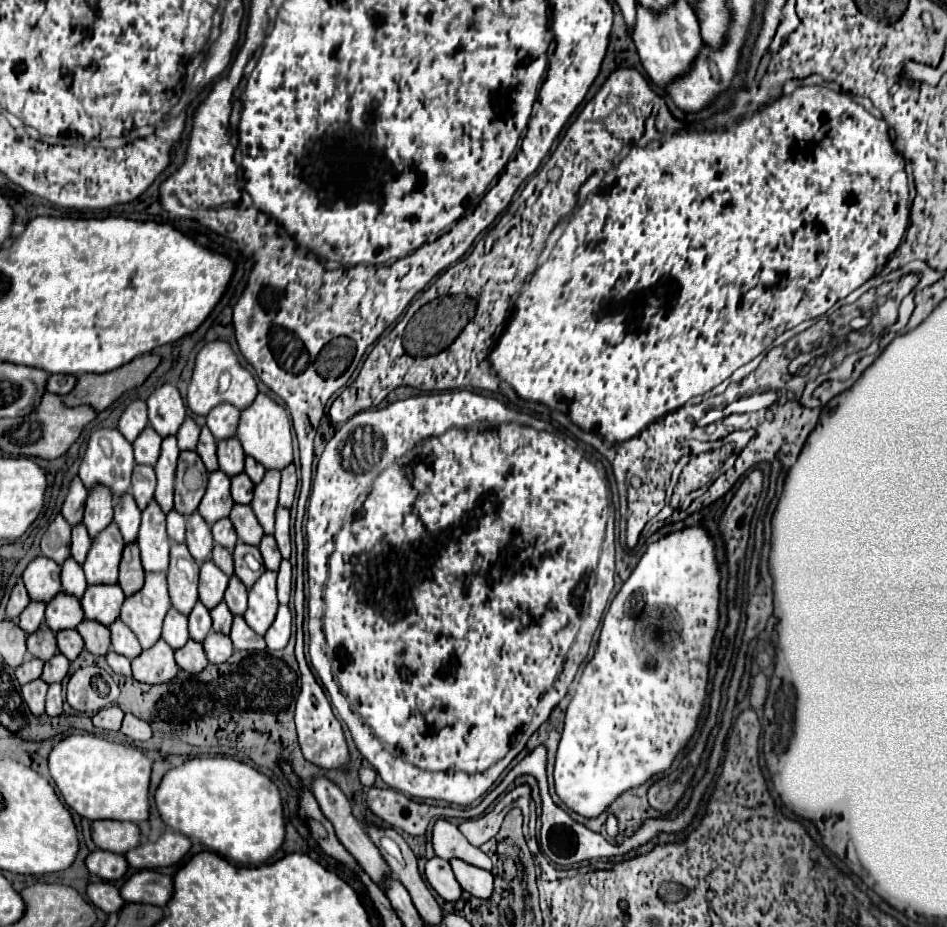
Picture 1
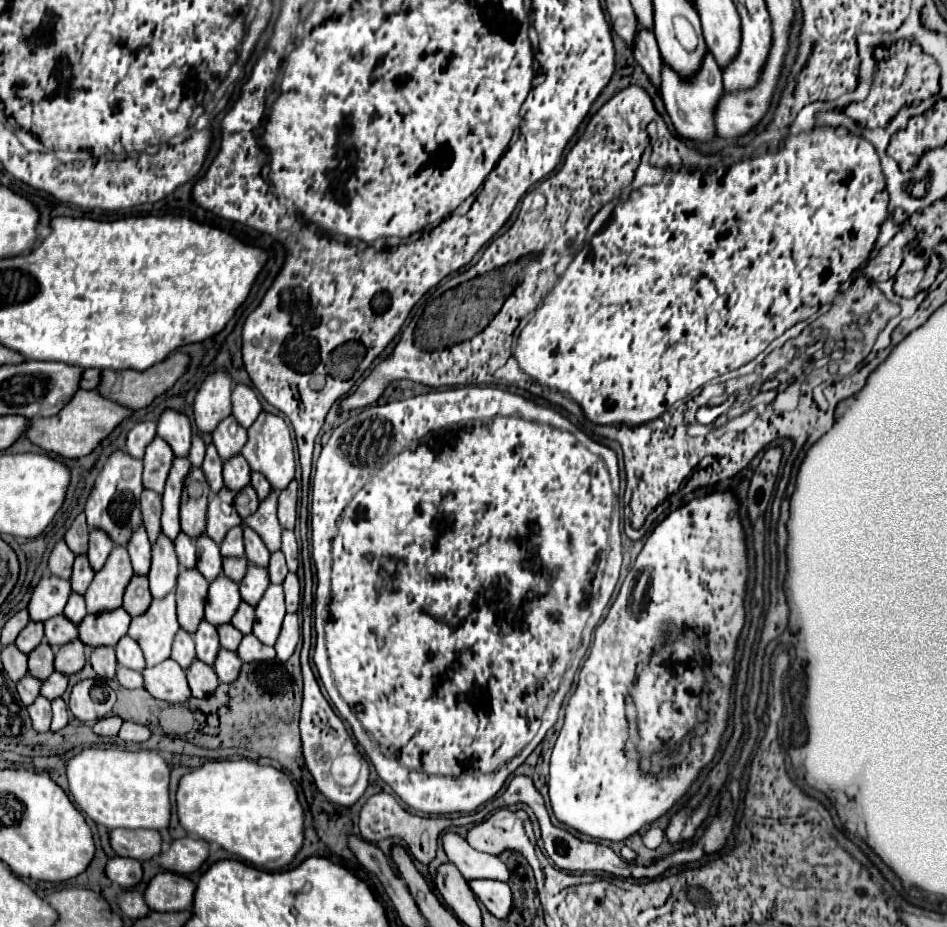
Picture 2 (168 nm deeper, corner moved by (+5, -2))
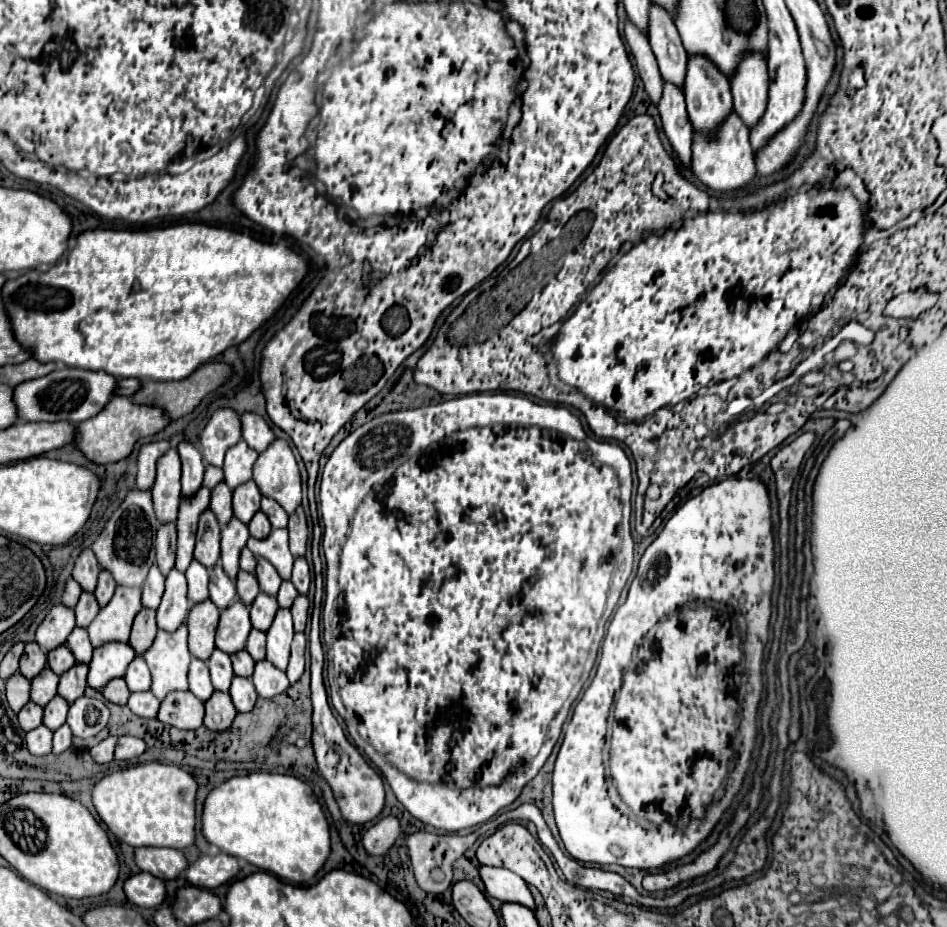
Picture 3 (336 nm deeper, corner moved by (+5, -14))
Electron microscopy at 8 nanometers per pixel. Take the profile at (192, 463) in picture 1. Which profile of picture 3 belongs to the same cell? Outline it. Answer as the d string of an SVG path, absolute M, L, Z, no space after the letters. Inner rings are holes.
M206 509L198 519L194 557L204 563L204 567L214 567L220 555L220 527L210 509Z

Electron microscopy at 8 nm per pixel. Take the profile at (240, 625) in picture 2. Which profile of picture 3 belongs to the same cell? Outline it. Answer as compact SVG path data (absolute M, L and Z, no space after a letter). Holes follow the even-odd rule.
M252 629L250 635L248 635L248 641L246 641L246 651L252 655L252 659L264 659L264 631L258 631L258 629Z

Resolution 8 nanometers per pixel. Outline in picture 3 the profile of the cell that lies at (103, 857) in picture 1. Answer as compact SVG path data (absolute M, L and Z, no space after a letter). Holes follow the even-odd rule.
M136 873L124 881L124 893L130 903L154 909L164 901L166 887L162 879L150 873Z

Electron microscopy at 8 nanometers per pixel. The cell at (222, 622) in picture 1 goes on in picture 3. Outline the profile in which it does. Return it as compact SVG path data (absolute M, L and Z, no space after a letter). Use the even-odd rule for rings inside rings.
M246 649L232 653L230 659L232 659L232 667L234 667L234 673L236 673L236 675L242 675L242 677L250 677L250 675L252 675L254 659L248 655Z

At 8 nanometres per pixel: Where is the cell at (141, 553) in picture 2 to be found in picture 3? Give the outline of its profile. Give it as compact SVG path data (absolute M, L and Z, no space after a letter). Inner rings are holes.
M156 563L150 567L148 577L142 585L142 605L156 609L160 605L160 595L164 593L164 575L156 567Z

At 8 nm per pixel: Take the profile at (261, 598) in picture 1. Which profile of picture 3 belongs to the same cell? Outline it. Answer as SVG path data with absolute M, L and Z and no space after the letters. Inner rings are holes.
M278 609L270 629L266 631L266 659L282 671L288 665L292 635L294 629L292 629L290 609Z

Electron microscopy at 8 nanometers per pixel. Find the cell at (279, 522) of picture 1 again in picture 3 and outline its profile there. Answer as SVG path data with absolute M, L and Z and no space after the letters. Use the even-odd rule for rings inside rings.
M296 557L294 559L294 569L292 569L292 583L298 589L298 593L306 595L308 587L310 587L310 569L304 557Z

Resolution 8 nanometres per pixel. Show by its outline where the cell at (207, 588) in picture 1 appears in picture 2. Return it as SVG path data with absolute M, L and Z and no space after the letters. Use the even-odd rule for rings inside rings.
M220 575L216 581L210 583L208 589L208 603L206 603L206 621L214 627L232 621L236 607L240 607L242 597L238 591L238 583Z

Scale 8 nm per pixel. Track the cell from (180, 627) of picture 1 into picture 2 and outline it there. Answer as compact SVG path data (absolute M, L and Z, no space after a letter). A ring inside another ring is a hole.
M180 629L178 635L176 635L176 639L174 639L172 659L174 659L182 669L188 669L188 667L196 661L196 647L194 647L194 639L192 639L192 635L186 633L184 629Z

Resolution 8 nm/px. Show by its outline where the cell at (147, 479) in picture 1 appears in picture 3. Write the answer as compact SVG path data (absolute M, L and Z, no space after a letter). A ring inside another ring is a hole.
M162 523L156 531L156 563L162 575L174 567L174 551L176 551L176 525Z

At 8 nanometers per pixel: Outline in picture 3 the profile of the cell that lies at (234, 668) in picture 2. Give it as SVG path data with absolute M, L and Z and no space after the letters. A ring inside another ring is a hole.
M234 675L232 685L230 685L230 697L232 697L232 703L234 703L236 711L246 713L246 711L250 711L254 707L256 689L252 687L252 681L250 679L244 679L244 677Z

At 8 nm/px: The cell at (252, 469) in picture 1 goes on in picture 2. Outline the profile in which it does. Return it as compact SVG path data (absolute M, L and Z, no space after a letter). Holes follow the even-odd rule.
M252 473L252 487L256 489L256 493L258 493L260 499L266 499L268 491L272 491L268 479L264 479L264 475L260 475L260 473Z

